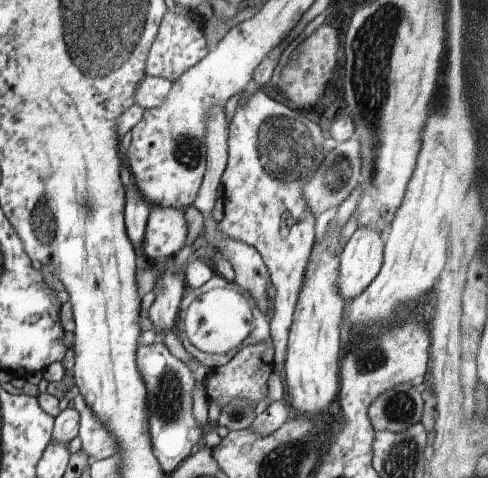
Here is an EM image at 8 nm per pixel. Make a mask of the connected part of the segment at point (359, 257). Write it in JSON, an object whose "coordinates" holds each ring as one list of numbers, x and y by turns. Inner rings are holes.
{"coordinates":[[358,227,344,245,337,279,344,300,363,293,377,277,383,265,385,238,386,234,377,229]]}

